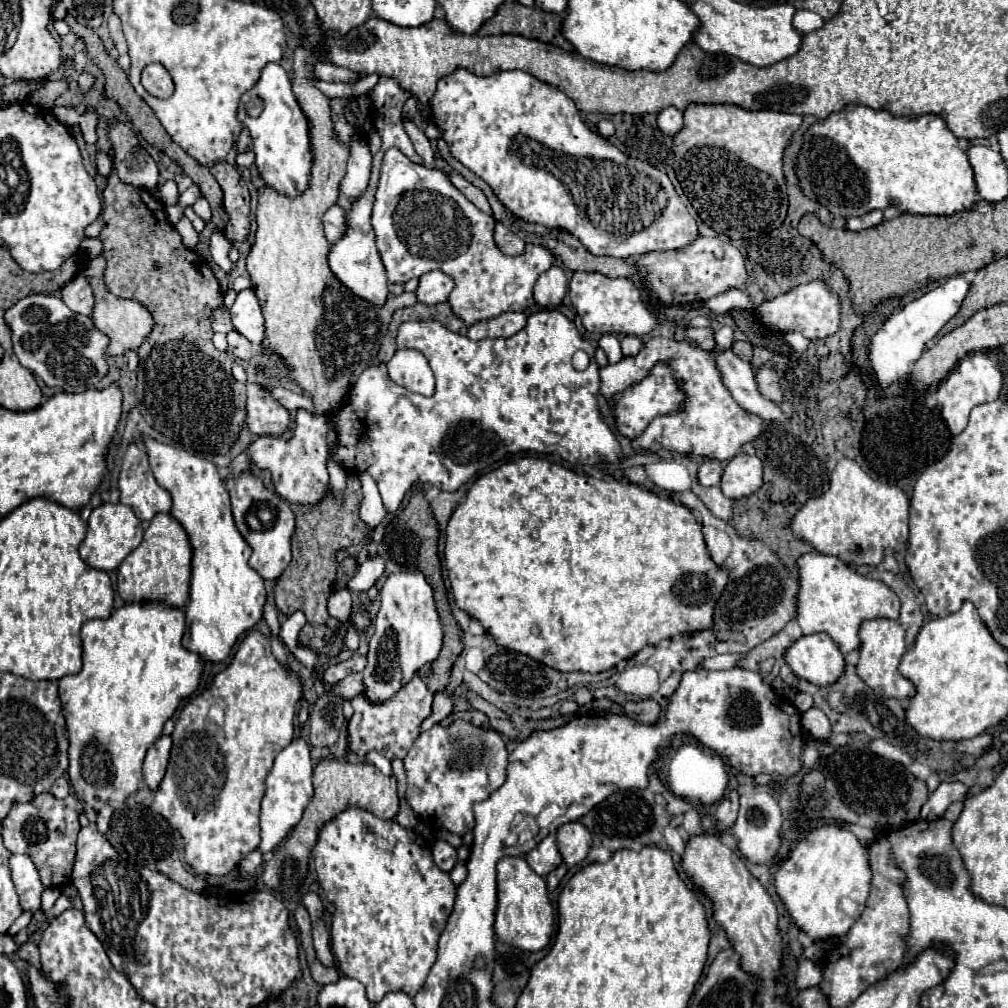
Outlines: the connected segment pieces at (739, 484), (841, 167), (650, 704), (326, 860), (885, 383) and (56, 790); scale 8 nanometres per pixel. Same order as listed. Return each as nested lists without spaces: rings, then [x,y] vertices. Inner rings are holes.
[[[736,454],[722,472],[720,488],[722,492],[732,498],[744,498],[754,494],[762,486],[762,462],[758,456],[750,454]]]
[[[848,104],[844,106],[840,112],[832,112],[828,114],[828,118],[814,122],[806,132],[804,132],[804,140],[802,140],[802,148],[796,156],[796,176],[800,182],[800,190],[806,198],[820,202],[822,206],[826,206],[832,214],[842,216],[842,218],[850,218],[850,216],[864,216],[870,210],[876,208],[886,208],[890,204],[898,206],[900,212],[910,212],[910,214],[938,214],[938,216],[950,216],[956,214],[960,210],[966,210],[974,204],[974,194],[976,194],[976,182],[974,182],[974,174],[972,174],[972,166],[966,158],[966,154],[960,150],[956,136],[948,130],[946,122],[938,116],[938,114],[924,114],[918,118],[908,118],[908,116],[894,116],[890,110],[874,110],[870,106],[862,106],[862,104]]]
[[[638,700],[638,702],[626,702],[624,712],[640,724],[656,724],[662,708],[656,700]]]
[[[348,808],[320,830],[312,856],[324,896],[336,908],[330,928],[330,948],[340,972],[362,982],[372,1004],[380,1002],[388,992],[406,992],[416,996],[432,968],[432,962],[436,962],[436,942],[456,898],[456,886],[448,872],[436,868],[428,842],[416,832],[402,828],[396,820],[378,820],[366,810]]]
[[[952,276],[946,282],[942,282],[938,288],[934,288],[934,290],[926,292],[924,296],[906,304],[902,310],[892,314],[882,324],[882,328],[870,338],[870,348],[868,348],[870,364],[872,364],[872,370],[876,374],[876,382],[880,388],[888,388],[890,384],[894,384],[898,380],[908,378],[910,368],[922,356],[926,342],[930,338],[934,338],[950,318],[954,318],[968,288],[970,288],[970,284],[964,282],[962,276]]]
[[[64,776],[58,778],[58,780],[52,784],[50,792],[52,792],[56,798],[66,798],[66,796],[70,794],[70,784],[68,784],[68,780],[66,780]]]

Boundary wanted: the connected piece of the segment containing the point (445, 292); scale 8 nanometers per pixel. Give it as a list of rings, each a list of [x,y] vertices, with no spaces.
[[[434,270],[434,272],[420,276],[420,286],[416,294],[418,294],[418,302],[422,304],[440,304],[448,300],[452,290],[454,290],[452,278],[444,272]]]

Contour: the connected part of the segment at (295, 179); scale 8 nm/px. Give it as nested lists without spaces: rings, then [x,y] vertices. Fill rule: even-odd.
[[[270,62],[268,66],[264,66],[258,84],[242,96],[238,118],[242,120],[242,124],[250,130],[254,138],[254,152],[256,152],[254,164],[264,184],[284,196],[296,196],[308,190],[310,168],[312,168],[310,124],[292,92],[292,78],[280,64]],[[256,96],[264,102],[264,108],[258,118],[252,118],[246,114],[246,104]]]

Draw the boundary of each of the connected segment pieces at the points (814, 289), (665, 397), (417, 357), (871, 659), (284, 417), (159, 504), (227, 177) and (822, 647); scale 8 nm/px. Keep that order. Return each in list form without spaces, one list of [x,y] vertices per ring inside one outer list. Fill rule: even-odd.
[[[812,280],[812,282],[798,284],[772,300],[764,300],[756,308],[756,314],[758,314],[760,324],[766,330],[770,330],[770,332],[800,332],[808,340],[824,340],[826,336],[836,334],[840,328],[840,322],[842,322],[840,320],[840,314],[842,314],[840,300],[830,290],[830,286],[826,286],[824,280]]]
[[[658,362],[656,366],[652,366],[652,370],[648,372],[648,376],[644,380],[636,382],[636,386],[630,386],[628,390],[614,394],[612,402],[614,402],[612,414],[614,414],[616,432],[632,440],[632,438],[638,438],[656,416],[680,412],[684,408],[686,394],[684,394],[684,390],[678,388],[678,382],[672,374],[672,368],[666,362]],[[624,410],[628,410],[628,418],[624,418]]]
[[[398,350],[386,364],[390,378],[422,396],[434,394],[434,374],[428,360],[418,350]]]
[[[874,618],[874,620],[866,620],[860,626],[858,632],[860,638],[860,660],[858,660],[858,676],[874,690],[880,692],[884,688],[884,698],[898,698],[898,700],[906,700],[914,694],[914,686],[912,682],[908,682],[900,672],[898,672],[898,664],[900,658],[906,652],[904,646],[904,630],[900,626],[898,620],[890,620],[890,618]]]
[[[258,384],[248,386],[248,404],[246,404],[246,424],[252,434],[270,434],[280,436],[288,424],[290,414],[288,410],[270,394],[270,390],[260,388]]]
[[[130,444],[122,462],[118,480],[120,502],[132,506],[134,514],[146,522],[158,512],[170,512],[170,494],[158,486],[152,476],[148,454],[144,446]]]
[[[226,160],[214,162],[210,172],[224,192],[224,210],[228,214],[224,236],[230,242],[244,242],[250,234],[250,192],[238,168]]]
[[[808,634],[784,652],[790,670],[816,686],[830,686],[844,672],[844,656],[828,634]]]

